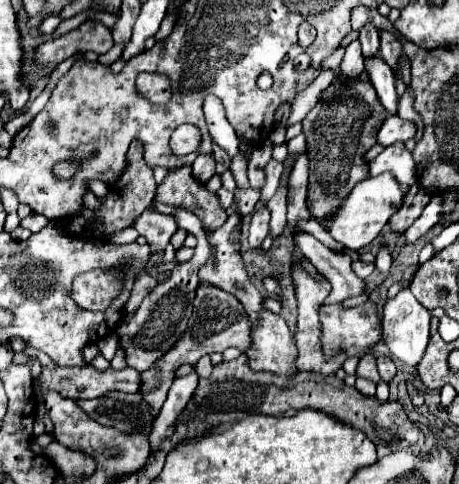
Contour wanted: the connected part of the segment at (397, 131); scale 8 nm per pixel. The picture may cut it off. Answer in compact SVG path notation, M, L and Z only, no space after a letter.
M388 116L382 128L378 130L378 144L380 146L390 146L394 142L406 142L416 136L416 126L414 122L402 120L400 116Z

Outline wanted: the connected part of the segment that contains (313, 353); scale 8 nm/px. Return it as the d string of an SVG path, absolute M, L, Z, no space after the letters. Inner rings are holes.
M294 244L294 260L292 260L292 280L294 280L294 292L296 292L296 302L298 302L298 322L296 322L296 332L294 332L294 344L298 348L298 356L294 360L296 370L306 370L306 372L318 372L318 374L336 374L344 360L346 354L338 354L332 360L324 358L322 352L322 344L320 344L320 322L318 322L318 310L324 302L324 298L330 294L332 286L328 280L316 280L312 278L304 268L302 268L302 260L306 256L302 254L302 250Z

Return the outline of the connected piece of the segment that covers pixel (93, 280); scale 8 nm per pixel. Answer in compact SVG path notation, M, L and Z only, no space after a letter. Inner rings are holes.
M90 270L86 274L80 274L72 282L72 300L82 310L106 310L110 306L110 298L120 290L120 276L106 274L102 270Z

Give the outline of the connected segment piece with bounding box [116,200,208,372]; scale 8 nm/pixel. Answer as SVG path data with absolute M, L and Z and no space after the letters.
M154 200L153 208L160 210L162 214L168 214L172 218L176 218L178 226L182 226L184 230L188 230L190 234L194 234L198 238L198 246L196 246L196 252L192 256L192 260L184 262L184 264L178 264L174 266L170 278L166 282L160 282L156 284L148 294L146 298L142 300L142 304L138 306L136 314L132 316L132 320L128 322L120 322L118 324L118 338L120 338L120 346L126 354L126 364L130 368L136 368L138 372L144 372L146 368L150 368L158 358L162 358L162 354L166 354L174 344L176 340L182 336L182 332L186 330L186 322L190 318L190 312L192 312L192 300L194 300L194 294L196 294L196 286L198 286L198 268L202 264L206 264L208 260L208 244L206 244L206 234L202 232L202 222L198 222L198 218L194 214L190 214L188 210L182 210L182 208L174 208L170 204L164 204L164 202L158 202Z

